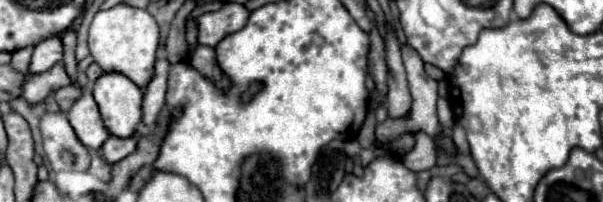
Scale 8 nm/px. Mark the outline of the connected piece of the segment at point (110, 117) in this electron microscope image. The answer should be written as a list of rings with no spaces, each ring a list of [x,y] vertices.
[[[104,73],[92,91],[108,133],[120,139],[132,137],[142,119],[142,89],[122,73]]]

